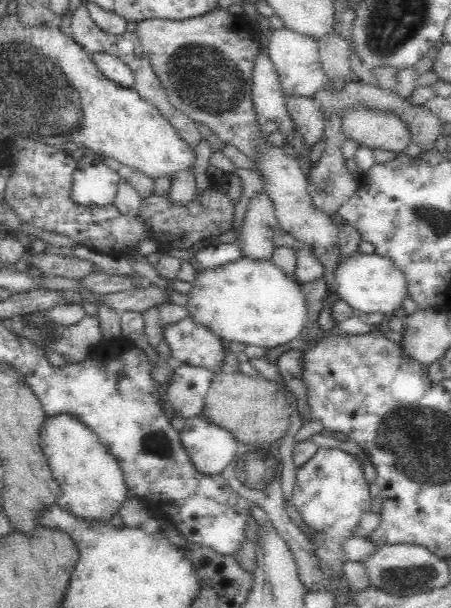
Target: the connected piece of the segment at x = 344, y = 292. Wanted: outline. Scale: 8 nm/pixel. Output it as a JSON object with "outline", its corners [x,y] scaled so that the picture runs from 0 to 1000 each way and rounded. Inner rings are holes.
{"outline":[[[829,414],[820,418],[787,416],[767,431],[758,431],[743,444],[747,464],[747,480],[754,493],[767,495],[783,508],[796,515],[829,516],[843,513],[856,521],[874,516],[889,516],[891,500],[900,490],[909,490],[902,475],[902,461],[896,449],[878,439],[869,426],[843,421]]]}

